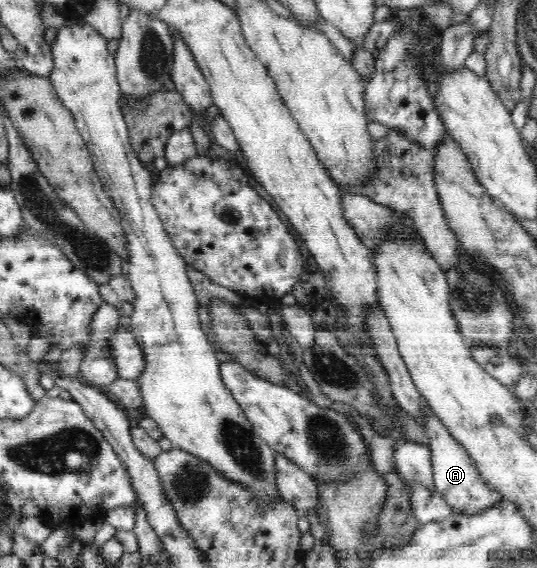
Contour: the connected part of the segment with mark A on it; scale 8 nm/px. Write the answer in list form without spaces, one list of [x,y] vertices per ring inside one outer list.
[[[421,399],[421,407],[423,407],[421,409],[423,426],[431,439],[429,448],[433,468],[432,477],[434,478],[436,490],[442,494],[444,501],[452,506],[454,512],[474,515],[481,511],[485,512],[502,500],[502,495],[490,489],[484,483],[478,468],[476,468],[476,463],[472,462],[470,455],[467,454],[466,447],[451,435],[446,424],[435,415],[434,411],[431,411],[430,404],[426,402],[426,399]]]

